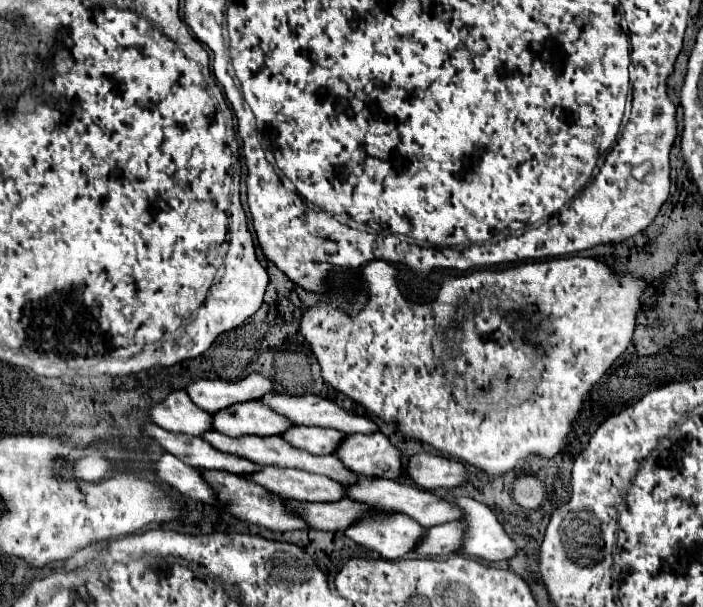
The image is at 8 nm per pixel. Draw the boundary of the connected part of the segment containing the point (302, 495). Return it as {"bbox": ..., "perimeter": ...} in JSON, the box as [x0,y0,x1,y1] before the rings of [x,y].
{"bbox":[245,465,343,501],"perimeter":[[[261,465],[259,471],[245,475],[245,479],[265,485],[267,491],[297,501],[337,501],[343,499],[343,489],[337,481],[325,475],[305,473],[301,469],[283,469],[275,465]]]}

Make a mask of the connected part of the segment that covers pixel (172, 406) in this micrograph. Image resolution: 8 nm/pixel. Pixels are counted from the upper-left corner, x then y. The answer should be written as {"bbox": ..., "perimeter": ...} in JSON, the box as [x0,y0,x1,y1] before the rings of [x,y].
{"bbox":[147,391,211,435],"perimeter":[[[171,391],[161,403],[149,405],[147,417],[173,433],[201,435],[211,429],[211,415],[193,405],[185,391]]]}

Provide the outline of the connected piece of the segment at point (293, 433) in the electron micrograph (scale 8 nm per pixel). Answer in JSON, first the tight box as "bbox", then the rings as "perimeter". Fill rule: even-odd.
{"bbox":[281,425,345,455],"perimeter":[[[291,425],[285,433],[281,433],[281,437],[295,449],[303,449],[315,455],[331,455],[331,451],[337,449],[337,441],[345,437],[345,433],[323,427]]]}

